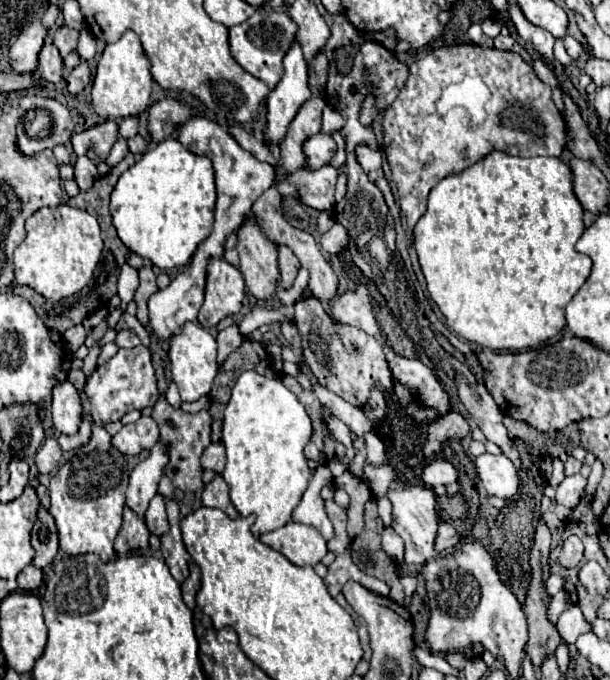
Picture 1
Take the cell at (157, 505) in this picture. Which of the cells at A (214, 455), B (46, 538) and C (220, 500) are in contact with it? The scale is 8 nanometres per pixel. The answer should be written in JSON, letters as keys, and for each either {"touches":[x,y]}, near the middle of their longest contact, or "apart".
{"A":"apart","B":"apart","C":"apart"}

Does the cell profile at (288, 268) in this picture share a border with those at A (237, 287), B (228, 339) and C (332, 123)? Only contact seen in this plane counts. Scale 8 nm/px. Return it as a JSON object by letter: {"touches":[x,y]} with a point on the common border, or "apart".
{"A":"apart","B":"apart","C":"apart"}

